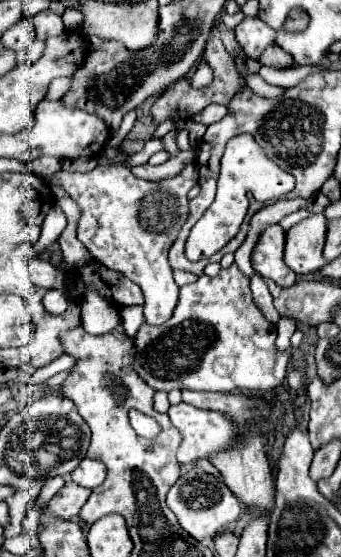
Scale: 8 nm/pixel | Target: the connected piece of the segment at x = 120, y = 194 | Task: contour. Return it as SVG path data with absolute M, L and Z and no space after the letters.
M122 165L96 167L88 173L58 171L48 175L46 181L48 185L62 187L82 209L78 219L78 241L90 251L90 255L104 267L120 271L142 287L146 297L146 323L166 323L178 303L178 285L174 283L168 265L168 249L188 219L186 195L198 183L196 165L184 167L182 173L178 173L178 183L166 183L166 189L158 189L156 183L134 177L130 169Z

